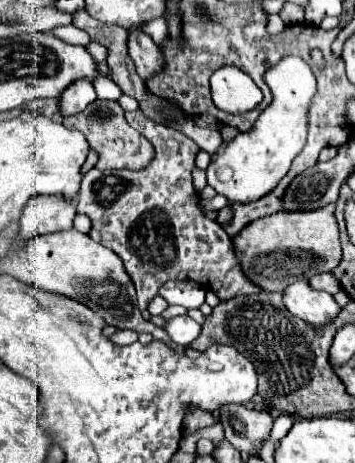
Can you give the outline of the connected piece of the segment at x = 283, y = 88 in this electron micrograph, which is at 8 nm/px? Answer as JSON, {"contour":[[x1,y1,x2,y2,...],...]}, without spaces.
{"contour":[[284,57,276,67,264,75,272,89,274,101,258,117,249,131,239,133,233,140,224,142,211,157,206,169,207,183,224,195,228,203,252,203,268,195,280,179,290,171,294,157,302,151,308,135,308,103,316,91,316,79,308,63,300,57]]}

